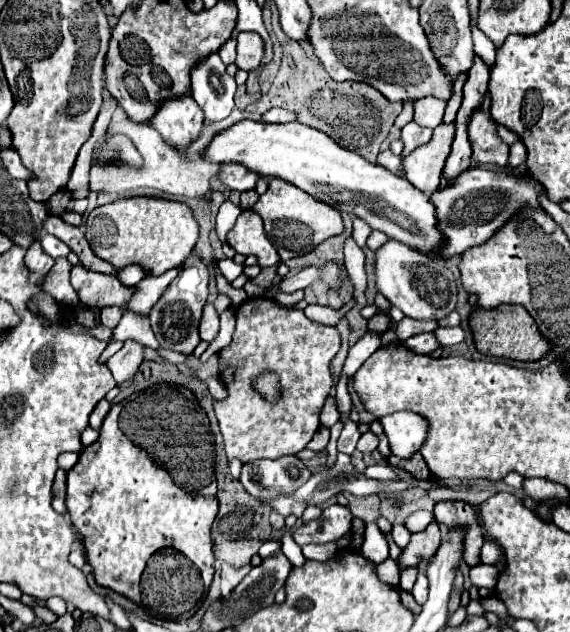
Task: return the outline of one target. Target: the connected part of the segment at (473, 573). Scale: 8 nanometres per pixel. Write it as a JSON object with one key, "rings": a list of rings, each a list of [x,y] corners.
{"rings":[[[476,565],[470,569],[470,581],[476,587],[486,587],[486,589],[494,591],[496,581],[498,581],[498,569],[492,565]]]}

